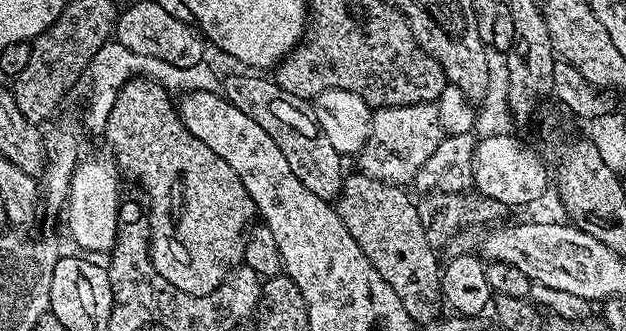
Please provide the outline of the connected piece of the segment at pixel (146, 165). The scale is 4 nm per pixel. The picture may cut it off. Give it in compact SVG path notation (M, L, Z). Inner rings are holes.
M127 81L114 99L114 107L110 111L103 136L108 137L108 145L112 148L110 156L117 170L125 178L133 177L148 196L148 246L158 275L174 283L178 291L201 297L214 292L228 278L229 273L243 262L248 232L258 214L242 179L234 175L230 163L214 155L214 151L210 151L202 139L194 139L194 135L190 135L182 123L179 108L168 97L171 97L169 90L156 81Z

